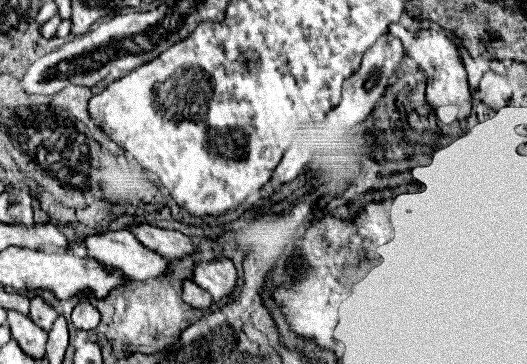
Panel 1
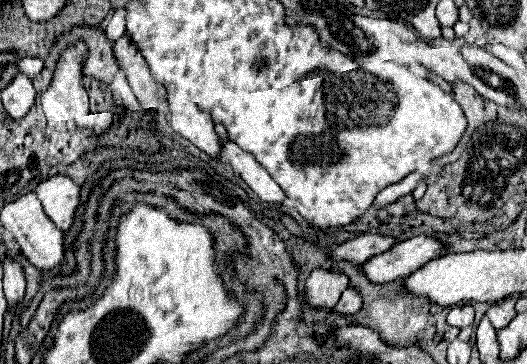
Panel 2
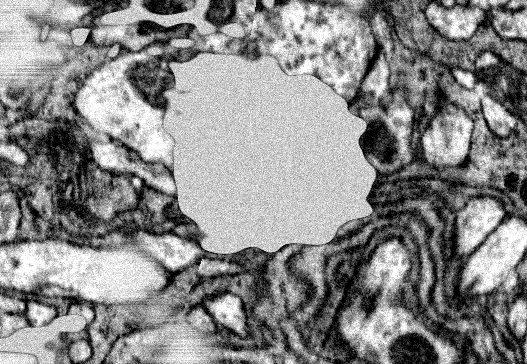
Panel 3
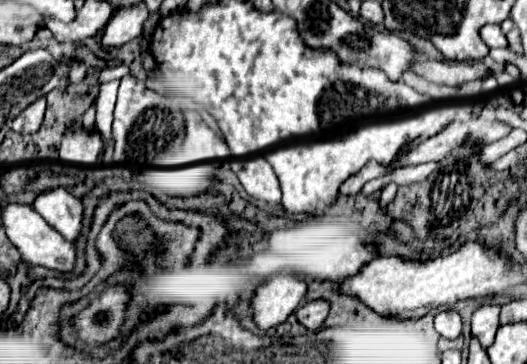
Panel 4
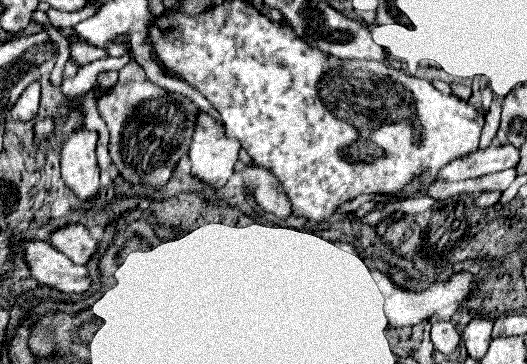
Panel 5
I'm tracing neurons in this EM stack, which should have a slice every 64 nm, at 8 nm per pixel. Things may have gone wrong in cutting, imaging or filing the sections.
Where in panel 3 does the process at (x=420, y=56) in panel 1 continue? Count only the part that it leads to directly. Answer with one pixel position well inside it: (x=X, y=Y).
(x=445, y=144)

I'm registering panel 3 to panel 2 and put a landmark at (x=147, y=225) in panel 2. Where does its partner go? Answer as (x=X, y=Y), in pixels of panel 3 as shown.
(x=393, y=249)

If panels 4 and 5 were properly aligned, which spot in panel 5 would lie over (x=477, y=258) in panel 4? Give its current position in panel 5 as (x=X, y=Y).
(x=471, y=273)

